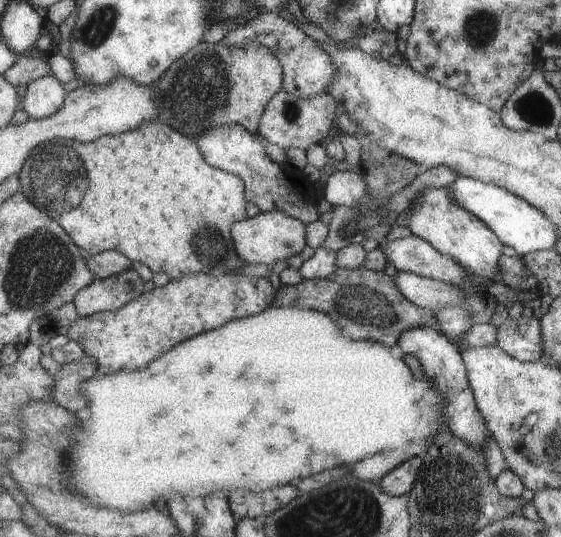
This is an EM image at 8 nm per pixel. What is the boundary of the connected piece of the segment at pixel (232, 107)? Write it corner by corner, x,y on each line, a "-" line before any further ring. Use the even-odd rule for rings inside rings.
258,42
241,46
221,43
195,45
179,57
156,81
155,101
161,113
156,121
196,139
214,126
240,124
258,132
272,96
283,89
283,65
276,53

